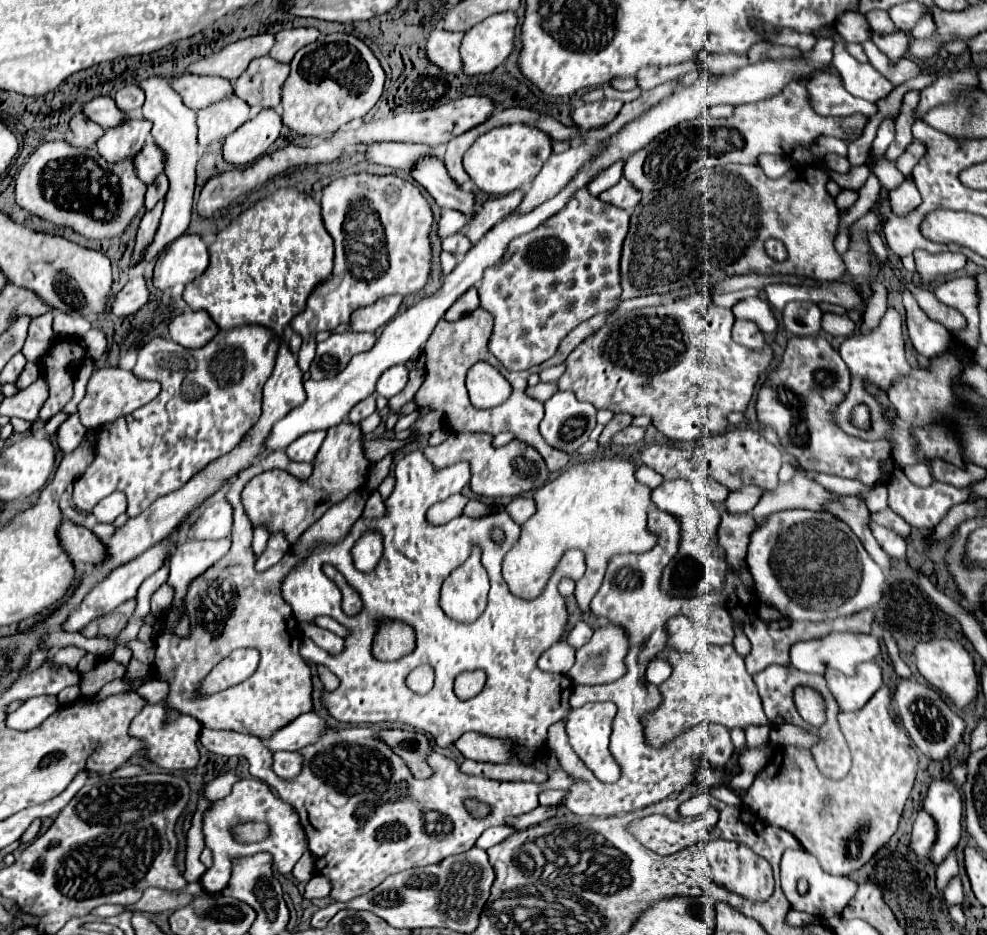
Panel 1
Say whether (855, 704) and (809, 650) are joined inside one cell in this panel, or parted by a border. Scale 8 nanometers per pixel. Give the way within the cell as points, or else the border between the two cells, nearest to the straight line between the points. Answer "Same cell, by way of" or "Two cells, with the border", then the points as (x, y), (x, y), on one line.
Two cells, with the border (824, 676), (824, 674), (830, 668), (838, 669), (839, 671), (842, 671), (846, 674), (855, 674), (856, 668), (861, 663), (877, 660)

